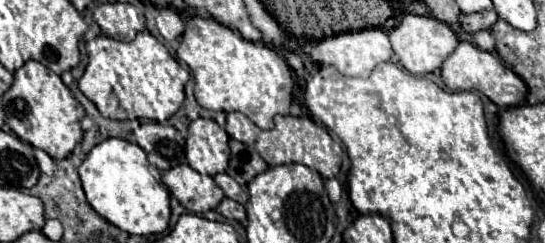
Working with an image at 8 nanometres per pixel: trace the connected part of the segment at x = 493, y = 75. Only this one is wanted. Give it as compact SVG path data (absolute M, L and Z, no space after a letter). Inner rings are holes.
M459 42L453 54L441 66L441 78L451 90L477 90L483 92L497 106L517 106L527 96L525 82L509 70L493 52L481 50L471 42Z

